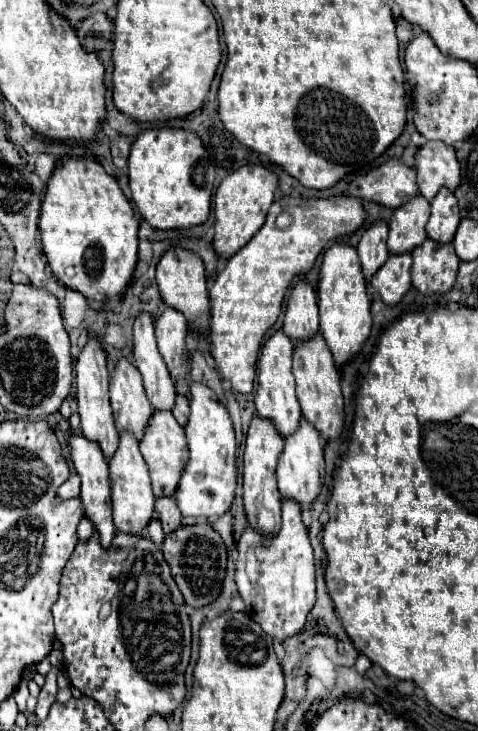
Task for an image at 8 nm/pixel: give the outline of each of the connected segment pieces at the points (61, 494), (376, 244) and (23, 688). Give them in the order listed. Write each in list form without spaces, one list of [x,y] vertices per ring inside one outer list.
[[[71,475],[71,477],[57,489],[57,497],[59,497],[59,499],[79,497],[79,481],[77,481],[77,475]]]
[[[377,221],[373,223],[361,237],[359,245],[357,245],[357,251],[359,251],[359,259],[361,259],[361,267],[363,267],[363,273],[369,281],[369,277],[387,261],[389,257],[389,249],[385,245],[387,241],[387,233],[389,233],[389,227],[385,221]]]
[[[23,679],[23,681],[19,683],[19,687],[15,689],[15,693],[13,693],[13,699],[17,701],[17,705],[19,705],[19,711],[21,711],[21,713],[25,713],[25,711],[27,711],[27,707],[25,707],[27,697],[29,697],[29,691],[27,691],[27,679]]]

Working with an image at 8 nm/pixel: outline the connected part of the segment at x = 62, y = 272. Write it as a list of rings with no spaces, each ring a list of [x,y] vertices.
[[[63,157],[59,161],[45,187],[39,213],[39,231],[47,263],[63,285],[81,291],[91,301],[107,301],[113,295],[121,295],[131,281],[137,263],[137,229],[139,221],[129,199],[123,195],[117,179],[109,175],[97,159]]]

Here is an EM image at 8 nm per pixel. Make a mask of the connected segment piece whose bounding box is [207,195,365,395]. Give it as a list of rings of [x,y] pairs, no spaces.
[[[281,197],[269,207],[265,225],[257,235],[229,257],[225,269],[215,277],[215,285],[209,291],[211,319],[207,341],[217,371],[231,383],[235,393],[247,395],[253,389],[261,341],[281,313],[283,297],[291,279],[299,273],[307,273],[317,255],[331,241],[357,231],[363,221],[365,211],[355,197]]]

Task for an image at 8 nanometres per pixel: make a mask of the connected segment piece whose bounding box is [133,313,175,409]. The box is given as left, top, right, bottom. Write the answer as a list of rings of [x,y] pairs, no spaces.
[[[141,313],[133,325],[133,361],[143,375],[147,397],[153,409],[173,409],[175,389],[165,365],[165,359],[159,353],[153,317]]]

